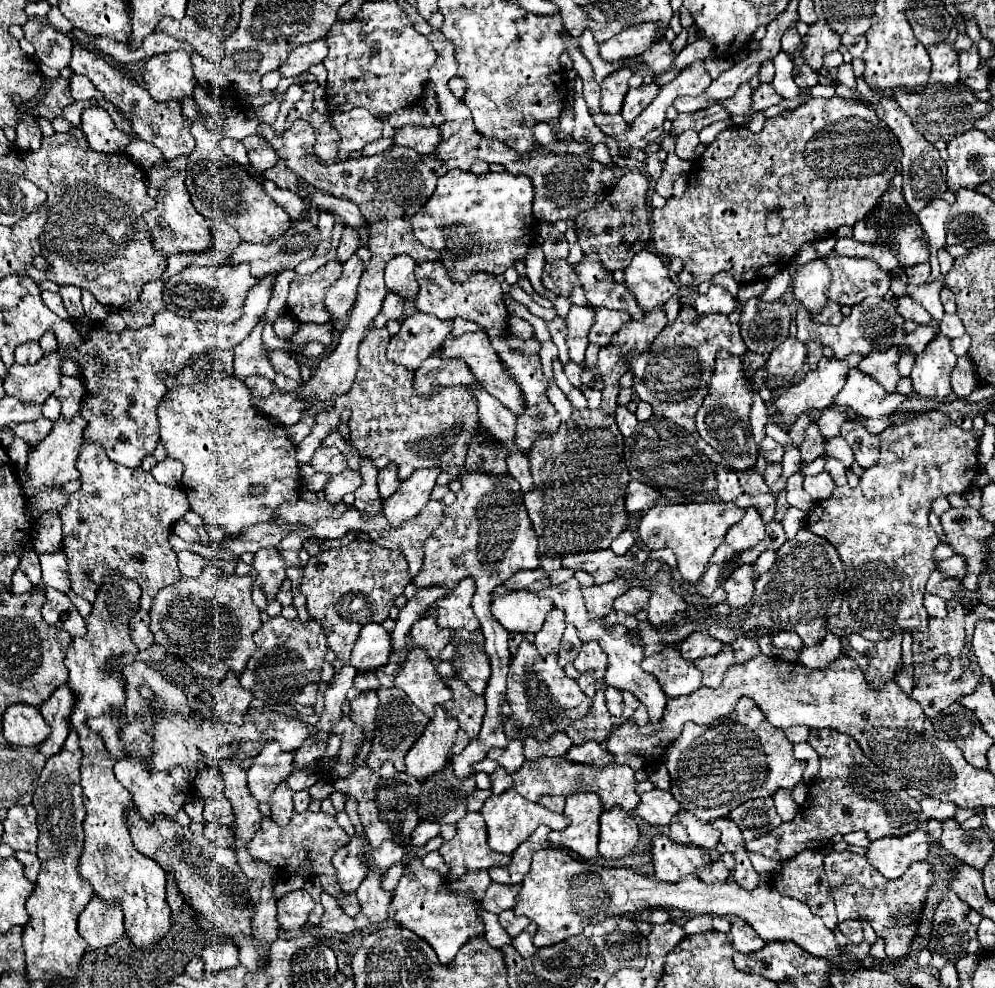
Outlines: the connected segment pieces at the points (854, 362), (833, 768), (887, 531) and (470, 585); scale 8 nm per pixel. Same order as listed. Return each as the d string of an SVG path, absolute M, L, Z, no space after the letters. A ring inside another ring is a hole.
M851 353L851 355L847 355L847 357L843 357L843 359L835 359L835 357L823 357L821 361L819 361L819 367L815 369L815 371L809 371L799 383L795 383L787 393L783 393L783 395L777 395L777 393L773 393L773 403L775 403L775 407L779 409L779 413L783 415L783 429L789 429L795 421L797 421L797 417L803 413L803 411L821 411L821 409L825 409L825 407L829 407L833 401L835 401L835 395L841 391L841 387L843 387L843 383L845 383L845 379L847 379L847 371L849 369L853 369L853 367L859 367L859 363L861 363L861 359L863 359L863 355L855 355L855 353Z
M811 729L807 743L819 753L821 761L821 769L809 785L807 801L799 807L793 821L781 823L771 833L751 841L747 845L749 853L759 853L773 861L787 861L805 849L817 851L825 847L837 833L845 835L861 829L871 841L877 841L881 837L903 837L907 829L909 833L919 829L921 807L909 797L907 785L883 775L883 771L859 751L859 745L851 737L831 729Z
M943 411L933 413L935 415L915 415L913 419L887 427L879 435L879 461L875 467L861 473L859 485L855 489L847 485L835 487L829 499L819 501L807 513L807 529L815 535L821 535L837 549L847 575L841 609L827 621L827 631L839 637L859 633L871 641L879 641L895 633L927 631L929 613L923 607L923 595L925 583L935 569L933 551L939 545L939 537L929 525L931 501L949 493L965 493L973 485L979 471L979 437L975 429L965 431L957 425L951 425Z
M465 577L455 589L451 589L443 599L437 603L437 623L439 627L447 629L467 629L477 631L479 619L471 609L471 597L475 593L475 579Z

